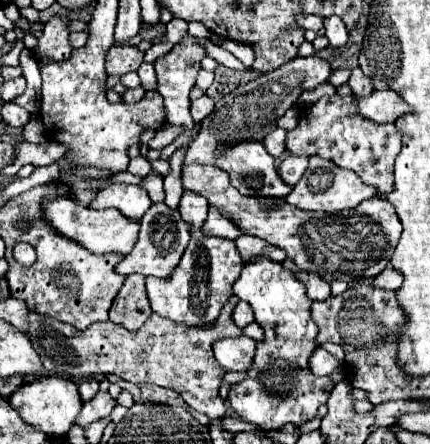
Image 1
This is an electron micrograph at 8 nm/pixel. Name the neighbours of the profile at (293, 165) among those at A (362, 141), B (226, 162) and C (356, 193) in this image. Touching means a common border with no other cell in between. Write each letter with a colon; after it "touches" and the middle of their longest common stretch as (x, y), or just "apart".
A: touches (298, 155)
B: touches (282, 179)
C: touches (303, 173)

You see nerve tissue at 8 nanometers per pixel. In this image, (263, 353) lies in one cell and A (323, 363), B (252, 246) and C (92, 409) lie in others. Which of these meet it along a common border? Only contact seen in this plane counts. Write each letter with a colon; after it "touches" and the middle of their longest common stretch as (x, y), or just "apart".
A: touches (309, 366)
B: touches (265, 257)
C: apart

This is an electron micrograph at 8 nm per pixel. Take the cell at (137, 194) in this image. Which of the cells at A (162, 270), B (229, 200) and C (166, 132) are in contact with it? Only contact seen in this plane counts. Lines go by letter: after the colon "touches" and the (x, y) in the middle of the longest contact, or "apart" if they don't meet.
A: touches (146, 211)
B: apart
C: apart

